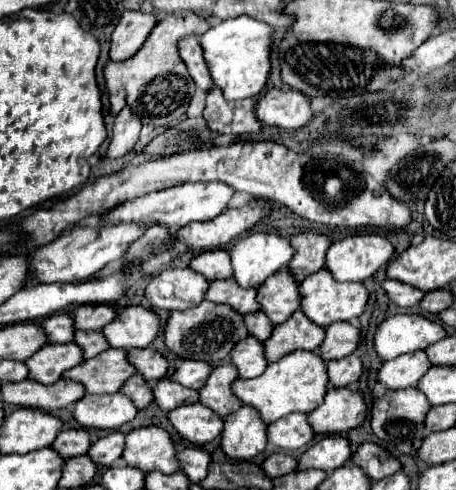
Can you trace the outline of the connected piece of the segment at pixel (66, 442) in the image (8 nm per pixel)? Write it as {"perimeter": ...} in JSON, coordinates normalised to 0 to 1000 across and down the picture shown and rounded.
{"perimeter":[[[182,873],[173,878],[138,878],[125,898],[116,902],[116,914],[134,922],[138,935],[160,935],[173,927],[191,927],[200,910],[200,886]]]}

